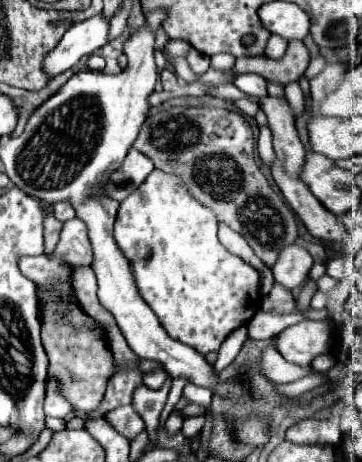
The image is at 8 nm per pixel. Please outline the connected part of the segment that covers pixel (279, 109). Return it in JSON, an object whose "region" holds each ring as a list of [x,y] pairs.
{"region":[[[266,95],[260,99],[260,107],[266,113],[268,127],[272,131],[272,141],[274,141],[274,151],[276,151],[276,165],[274,165],[272,176],[280,187],[282,195],[286,197],[290,207],[298,213],[298,217],[302,219],[302,223],[306,225],[306,229],[310,231],[312,237],[316,237],[324,243],[342,243],[342,229],[338,225],[338,217],[334,213],[326,211],[322,207],[322,203],[318,203],[318,199],[314,199],[314,195],[308,193],[308,187],[298,177],[298,171],[302,169],[302,163],[304,163],[306,149],[304,149],[304,145],[302,145],[302,141],[294,129],[294,115],[292,115],[290,103],[286,101],[286,97]]]}

